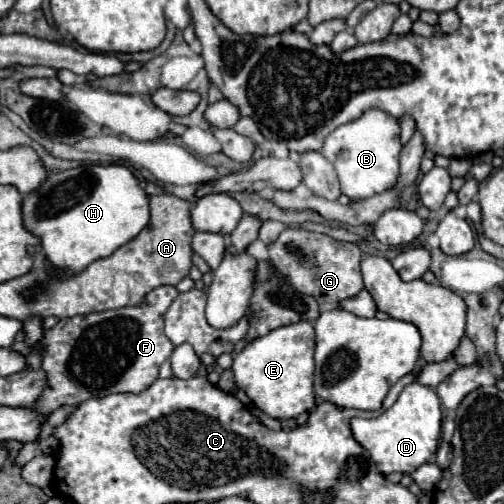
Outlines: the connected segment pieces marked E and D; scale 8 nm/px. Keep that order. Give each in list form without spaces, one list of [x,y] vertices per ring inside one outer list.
[[[301,320],[297,324],[275,328],[269,334],[251,340],[233,358],[231,370],[235,374],[235,384],[267,416],[277,420],[297,418],[301,412],[309,412],[315,408],[313,352],[315,352],[315,330],[311,322]]]
[[[413,382],[405,386],[397,402],[377,418],[353,418],[351,432],[355,440],[371,454],[381,474],[409,474],[421,464],[431,462],[431,458],[435,456],[441,436],[441,418],[443,414],[439,394],[429,386]]]

